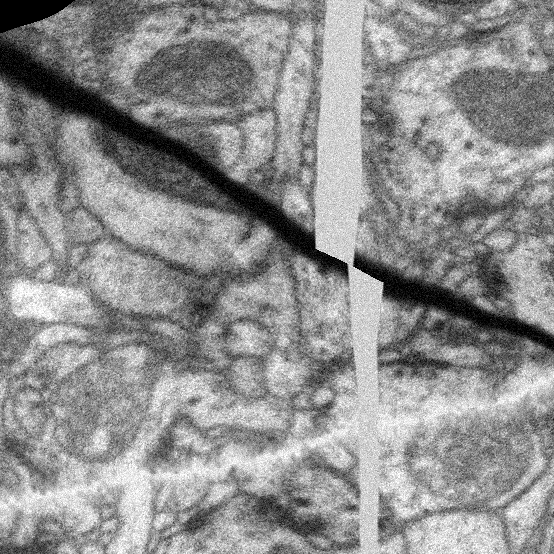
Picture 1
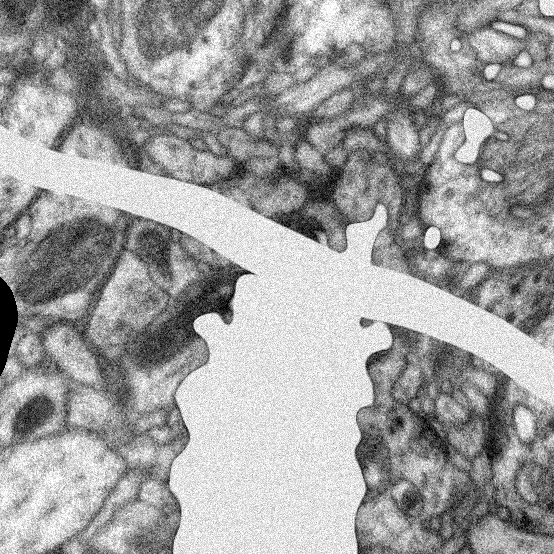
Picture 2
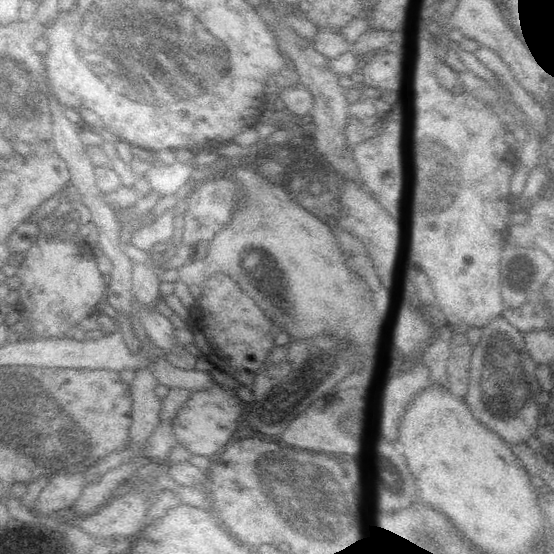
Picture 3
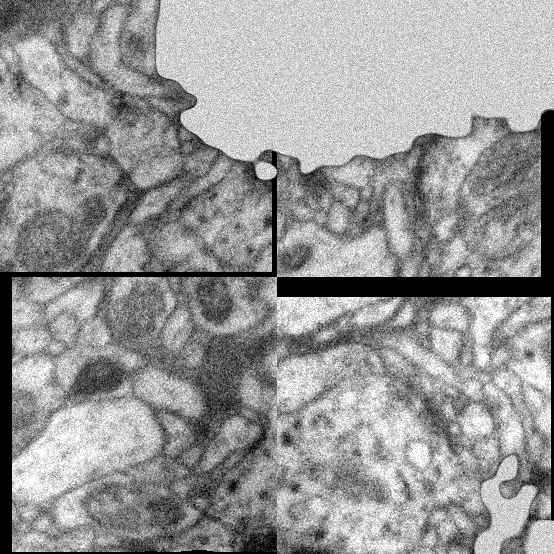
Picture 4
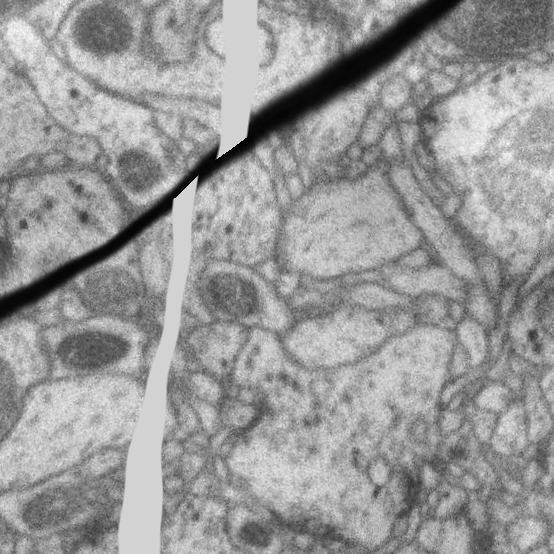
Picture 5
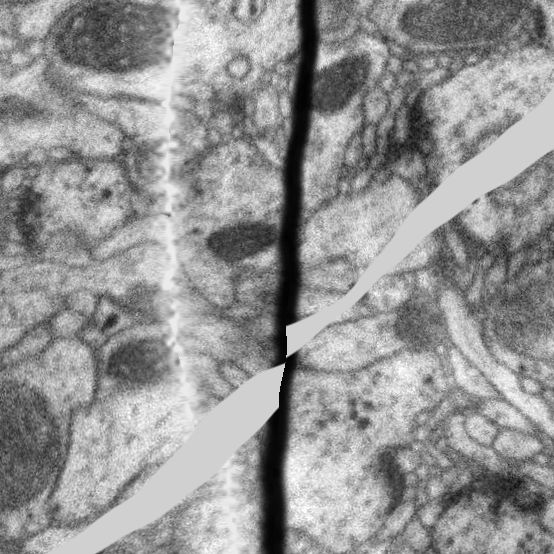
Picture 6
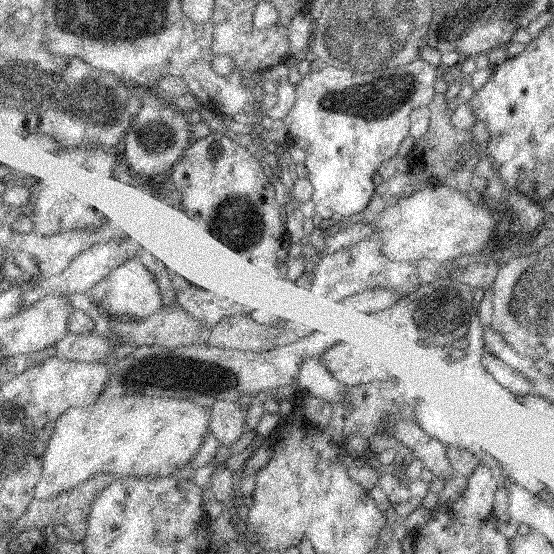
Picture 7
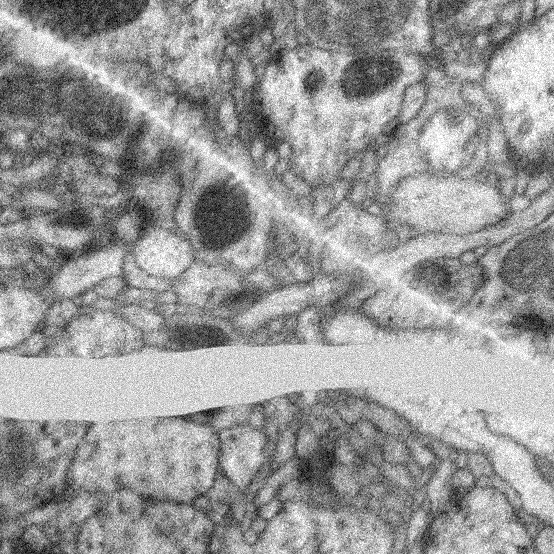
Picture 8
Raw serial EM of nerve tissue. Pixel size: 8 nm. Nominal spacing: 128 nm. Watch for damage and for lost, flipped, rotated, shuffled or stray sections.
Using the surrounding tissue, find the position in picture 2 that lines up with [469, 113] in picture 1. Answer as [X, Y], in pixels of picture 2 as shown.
[176, 42]

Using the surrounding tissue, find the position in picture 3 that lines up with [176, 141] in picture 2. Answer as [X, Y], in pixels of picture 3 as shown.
[190, 410]

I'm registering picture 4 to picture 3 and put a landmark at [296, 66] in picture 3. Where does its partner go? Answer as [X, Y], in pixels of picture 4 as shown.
[484, 331]

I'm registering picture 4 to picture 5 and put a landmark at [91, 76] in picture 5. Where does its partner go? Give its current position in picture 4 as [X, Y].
[90, 69]

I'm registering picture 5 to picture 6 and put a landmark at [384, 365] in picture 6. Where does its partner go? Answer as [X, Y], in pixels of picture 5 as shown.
[395, 355]

